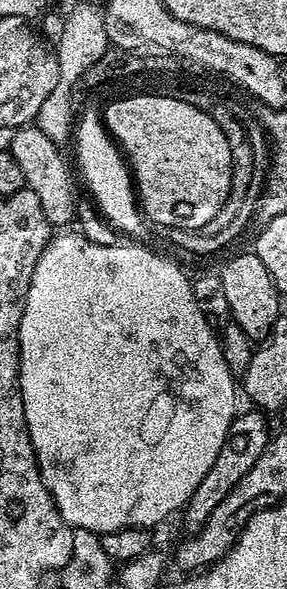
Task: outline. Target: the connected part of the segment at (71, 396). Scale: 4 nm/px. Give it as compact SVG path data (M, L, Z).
M75 233L75 235L57 234L48 242L47 249L42 253L42 257L34 269L34 277L30 281L30 293L26 297L26 305L24 306L22 321L20 322L20 396L24 402L26 425L30 433L32 448L36 454L36 464L40 470L40 476L46 485L46 489L52 494L52 500L56 502L58 513L67 521L69 527L78 530L88 529L96 536L114 533L118 529L130 529L131 527L155 528L155 523L160 523L163 519L170 518L176 510L177 514L177 512L187 504L189 497L194 493L194 489L198 489L202 477L206 477L206 473L210 473L210 469L214 465L214 461L220 455L222 445L226 441L230 425L238 414L238 408L236 408L238 383L226 365L226 357L222 357L220 336L217 328L215 326L212 328L211 325L208 324L208 319L204 316L204 311L205 308L195 299L193 280L190 281L184 276L183 269L180 268L178 264L171 263L170 260L163 259L162 256L155 255L152 251L147 251L144 247L126 247L126 245L107 247L106 245L96 245L92 244L88 239L85 239L80 233Z

